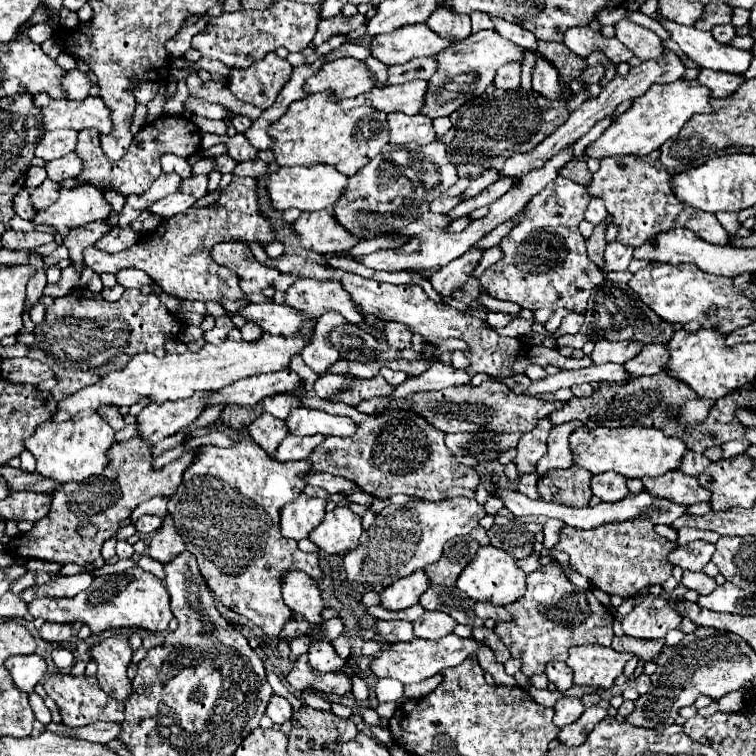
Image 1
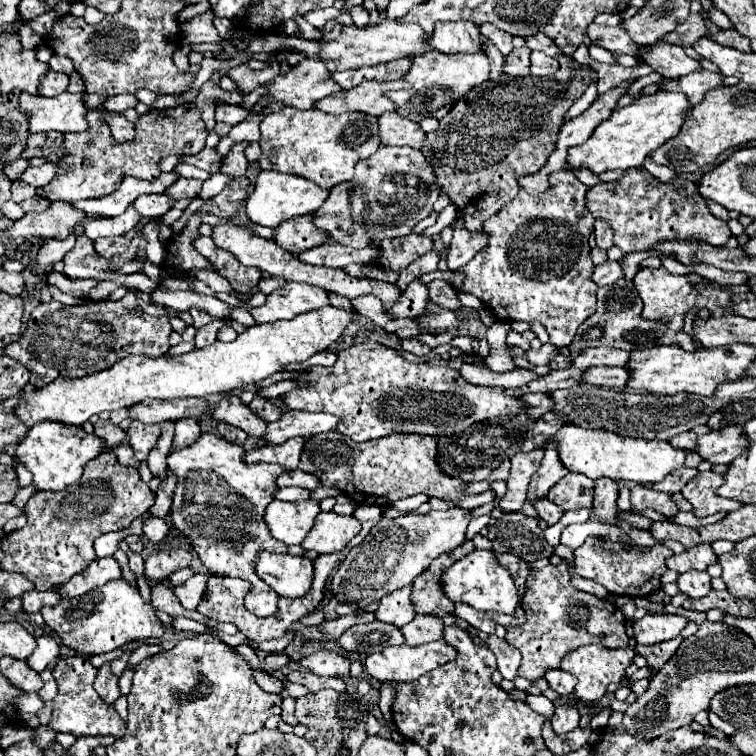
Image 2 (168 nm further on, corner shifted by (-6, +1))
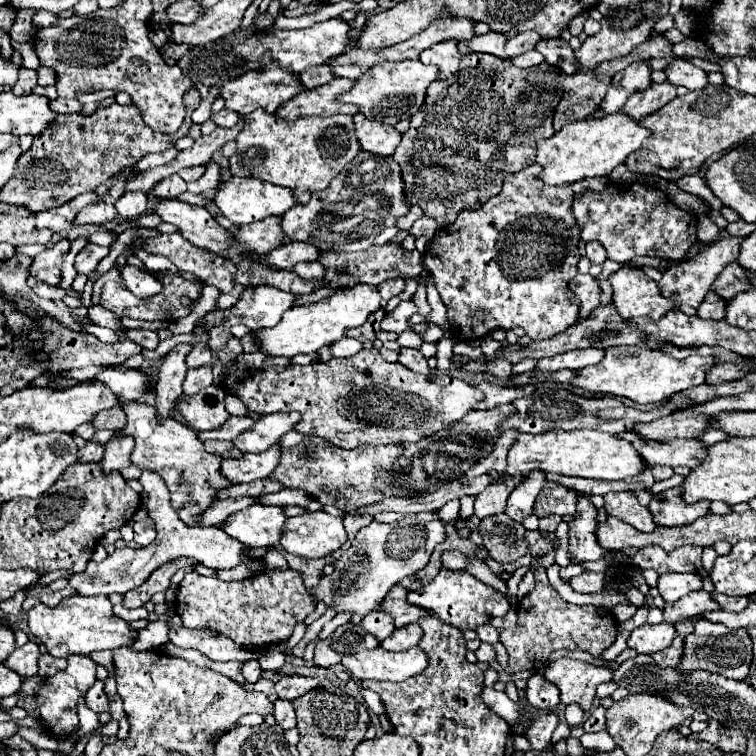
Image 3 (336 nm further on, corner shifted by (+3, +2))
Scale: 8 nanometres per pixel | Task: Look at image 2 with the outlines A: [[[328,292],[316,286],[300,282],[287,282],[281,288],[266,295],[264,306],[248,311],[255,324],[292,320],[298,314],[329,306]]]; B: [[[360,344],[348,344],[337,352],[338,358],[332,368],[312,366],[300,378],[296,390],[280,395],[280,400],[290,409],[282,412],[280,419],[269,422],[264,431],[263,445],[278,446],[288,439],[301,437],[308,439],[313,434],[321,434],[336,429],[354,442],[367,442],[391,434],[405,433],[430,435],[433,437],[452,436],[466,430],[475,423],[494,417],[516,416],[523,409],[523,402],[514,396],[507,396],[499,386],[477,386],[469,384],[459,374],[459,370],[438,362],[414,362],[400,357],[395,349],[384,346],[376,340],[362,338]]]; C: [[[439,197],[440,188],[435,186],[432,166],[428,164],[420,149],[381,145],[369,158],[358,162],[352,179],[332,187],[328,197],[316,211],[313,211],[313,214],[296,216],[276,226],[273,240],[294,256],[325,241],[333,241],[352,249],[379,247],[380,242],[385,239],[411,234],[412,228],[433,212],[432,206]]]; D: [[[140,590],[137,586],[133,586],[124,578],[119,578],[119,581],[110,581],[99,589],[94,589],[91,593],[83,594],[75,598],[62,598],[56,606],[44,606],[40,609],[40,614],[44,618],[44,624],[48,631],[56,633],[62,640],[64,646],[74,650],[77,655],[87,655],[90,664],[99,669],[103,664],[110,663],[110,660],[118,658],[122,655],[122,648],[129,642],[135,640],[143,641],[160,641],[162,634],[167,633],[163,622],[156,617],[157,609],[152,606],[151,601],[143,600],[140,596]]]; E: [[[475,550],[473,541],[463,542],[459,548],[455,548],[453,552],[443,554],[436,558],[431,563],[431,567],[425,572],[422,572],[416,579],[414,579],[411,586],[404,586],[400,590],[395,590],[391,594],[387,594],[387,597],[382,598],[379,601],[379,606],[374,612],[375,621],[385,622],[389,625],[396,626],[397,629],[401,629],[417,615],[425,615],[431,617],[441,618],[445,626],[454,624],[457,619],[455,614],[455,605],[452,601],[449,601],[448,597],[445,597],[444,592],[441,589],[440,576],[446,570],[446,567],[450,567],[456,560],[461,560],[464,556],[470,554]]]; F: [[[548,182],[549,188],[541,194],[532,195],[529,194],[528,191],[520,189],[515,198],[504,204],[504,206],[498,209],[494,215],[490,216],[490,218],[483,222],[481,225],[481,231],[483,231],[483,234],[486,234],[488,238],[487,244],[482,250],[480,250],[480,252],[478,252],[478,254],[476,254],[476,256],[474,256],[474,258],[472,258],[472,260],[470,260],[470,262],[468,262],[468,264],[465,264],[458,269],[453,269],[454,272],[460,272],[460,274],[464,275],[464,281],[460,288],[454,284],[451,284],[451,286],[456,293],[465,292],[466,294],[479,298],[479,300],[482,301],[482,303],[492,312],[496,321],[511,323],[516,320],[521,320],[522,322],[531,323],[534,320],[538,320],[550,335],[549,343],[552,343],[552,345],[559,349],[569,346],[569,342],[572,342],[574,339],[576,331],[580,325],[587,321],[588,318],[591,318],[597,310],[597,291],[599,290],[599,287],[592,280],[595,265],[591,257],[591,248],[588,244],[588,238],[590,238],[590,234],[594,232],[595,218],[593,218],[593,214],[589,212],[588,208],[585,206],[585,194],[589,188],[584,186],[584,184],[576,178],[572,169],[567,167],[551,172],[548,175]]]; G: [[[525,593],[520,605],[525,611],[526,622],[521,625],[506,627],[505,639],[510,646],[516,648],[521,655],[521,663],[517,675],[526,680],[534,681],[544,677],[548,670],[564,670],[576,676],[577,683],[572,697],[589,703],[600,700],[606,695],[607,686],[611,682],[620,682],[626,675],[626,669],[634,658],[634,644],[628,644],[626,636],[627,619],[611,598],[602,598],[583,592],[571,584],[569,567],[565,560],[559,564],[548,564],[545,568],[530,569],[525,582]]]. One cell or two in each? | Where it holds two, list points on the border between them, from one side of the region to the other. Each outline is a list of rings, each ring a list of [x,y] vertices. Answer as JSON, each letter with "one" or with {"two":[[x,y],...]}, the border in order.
{"A":"one","B":{"two":[[290,410],[302,409],[332,413],[338,419],[335,428]]},"C":{"two":[[311,215],[312,223],[329,240]]},"D":{"two":[[115,650],[101,653],[88,656]]},"E":{"two":[[411,585],[410,600],[416,614]]},"F":"one","G":{"two":[[628,645],[617,649],[605,648],[595,643],[581,645],[560,660],[559,669]]}}

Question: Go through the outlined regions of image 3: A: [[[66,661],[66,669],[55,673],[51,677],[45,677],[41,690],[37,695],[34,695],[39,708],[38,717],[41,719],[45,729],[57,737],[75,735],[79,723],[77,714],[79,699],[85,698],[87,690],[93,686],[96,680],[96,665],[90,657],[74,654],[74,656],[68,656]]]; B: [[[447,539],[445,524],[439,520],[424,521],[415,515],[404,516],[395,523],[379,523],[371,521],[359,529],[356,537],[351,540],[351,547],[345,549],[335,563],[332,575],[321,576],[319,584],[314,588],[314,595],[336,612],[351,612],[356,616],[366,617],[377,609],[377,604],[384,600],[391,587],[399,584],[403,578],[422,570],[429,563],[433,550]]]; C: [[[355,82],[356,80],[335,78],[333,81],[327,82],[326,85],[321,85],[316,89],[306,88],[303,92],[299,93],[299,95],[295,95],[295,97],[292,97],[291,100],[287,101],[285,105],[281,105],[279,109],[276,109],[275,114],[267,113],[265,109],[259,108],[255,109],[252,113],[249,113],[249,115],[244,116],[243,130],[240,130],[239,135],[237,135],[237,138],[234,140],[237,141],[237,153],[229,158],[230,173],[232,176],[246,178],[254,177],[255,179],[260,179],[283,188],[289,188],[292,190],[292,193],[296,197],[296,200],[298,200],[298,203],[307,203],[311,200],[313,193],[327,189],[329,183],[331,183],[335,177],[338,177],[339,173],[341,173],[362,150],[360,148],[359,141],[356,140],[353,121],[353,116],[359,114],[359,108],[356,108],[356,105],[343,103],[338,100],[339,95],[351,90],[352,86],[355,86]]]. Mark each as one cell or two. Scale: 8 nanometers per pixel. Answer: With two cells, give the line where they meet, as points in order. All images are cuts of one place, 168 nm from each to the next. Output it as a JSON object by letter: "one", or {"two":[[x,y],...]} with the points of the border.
{"A":"one","B":"one","C":{"two":[[273,114],[289,120],[306,115],[325,116],[335,113],[348,113],[352,116]]}}

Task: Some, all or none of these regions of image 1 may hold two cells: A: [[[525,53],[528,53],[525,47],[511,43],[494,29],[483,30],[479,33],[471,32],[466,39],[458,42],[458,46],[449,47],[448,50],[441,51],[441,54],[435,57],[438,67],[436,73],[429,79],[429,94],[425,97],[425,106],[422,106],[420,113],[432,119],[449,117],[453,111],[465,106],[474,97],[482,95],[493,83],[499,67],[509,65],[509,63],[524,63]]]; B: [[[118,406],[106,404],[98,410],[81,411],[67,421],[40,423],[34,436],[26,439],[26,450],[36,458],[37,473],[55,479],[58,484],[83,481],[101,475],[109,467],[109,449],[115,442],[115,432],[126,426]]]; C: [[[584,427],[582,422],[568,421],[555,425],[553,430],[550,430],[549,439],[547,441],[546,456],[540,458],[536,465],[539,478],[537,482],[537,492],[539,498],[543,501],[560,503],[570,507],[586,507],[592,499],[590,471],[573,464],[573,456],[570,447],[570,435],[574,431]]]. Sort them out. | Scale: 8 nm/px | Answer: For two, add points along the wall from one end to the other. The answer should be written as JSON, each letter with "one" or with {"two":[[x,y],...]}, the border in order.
{"A":"one","B":{"two":[[98,410],[97,412],[101,418],[114,432]]},"C":{"two":[[572,464],[565,468],[552,468],[539,476]]}}

